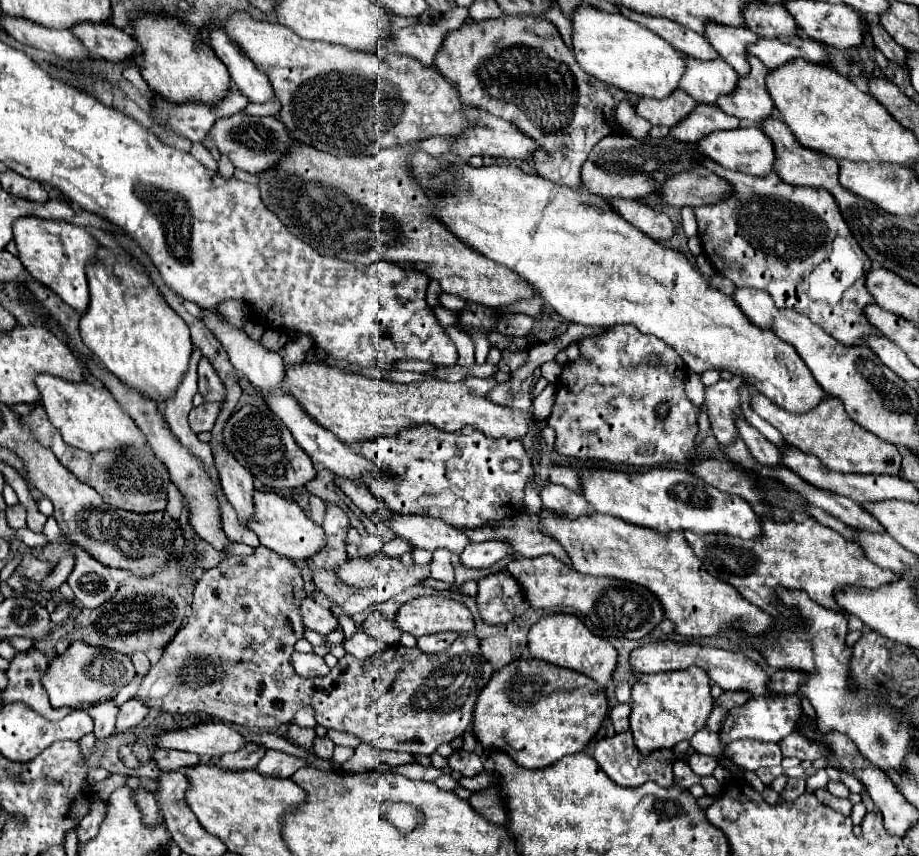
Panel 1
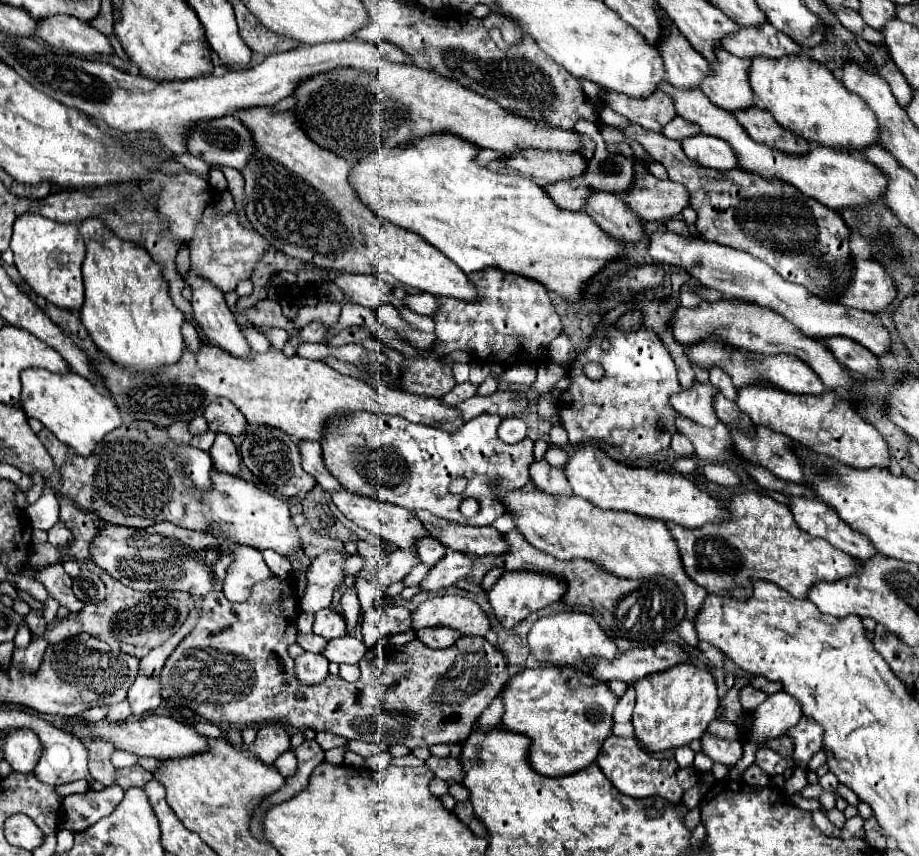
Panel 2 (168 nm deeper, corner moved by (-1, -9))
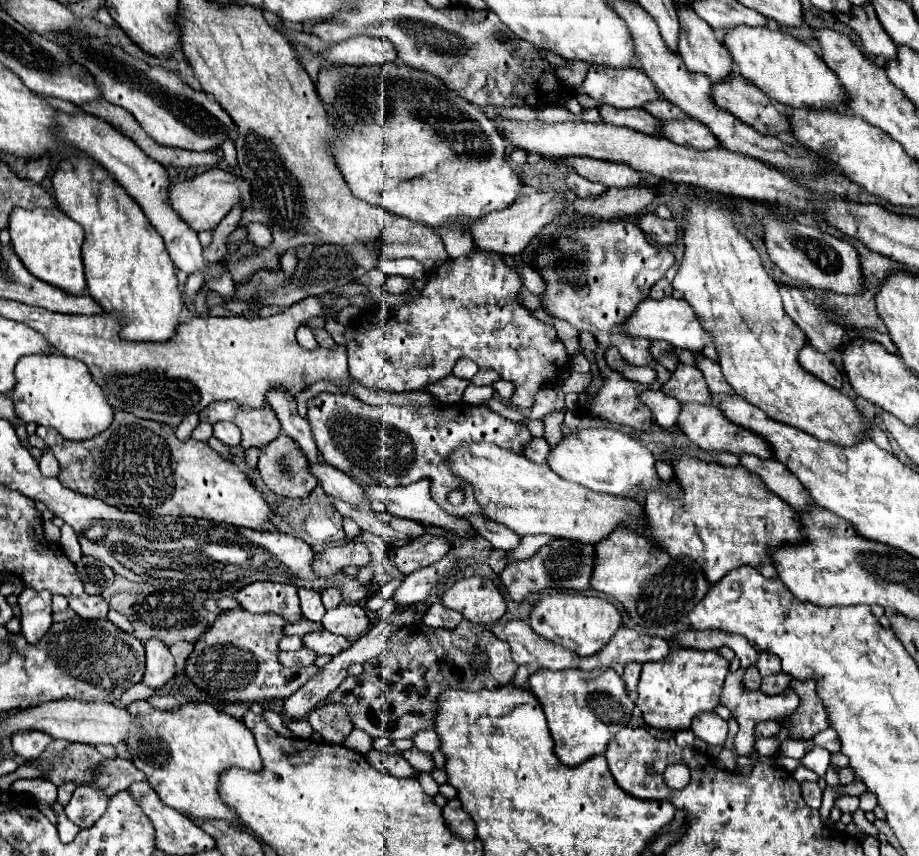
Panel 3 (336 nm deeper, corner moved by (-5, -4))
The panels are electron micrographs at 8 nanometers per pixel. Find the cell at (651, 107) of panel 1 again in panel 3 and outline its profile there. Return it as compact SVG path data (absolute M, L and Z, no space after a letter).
M594 65L576 93L586 93L598 103L608 103L622 109L642 107L644 103L658 99L654 83L636 67L614 69Z

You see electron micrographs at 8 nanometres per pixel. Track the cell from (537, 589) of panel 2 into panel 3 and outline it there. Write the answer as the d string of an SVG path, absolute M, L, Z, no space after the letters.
M554 539L554 543L544 545L532 557L524 561L512 561L502 571L502 583L506 585L510 597L522 603L530 593L540 593L546 589L574 589L586 591L590 587L590 577L594 571L596 551L592 543L580 543L570 539Z

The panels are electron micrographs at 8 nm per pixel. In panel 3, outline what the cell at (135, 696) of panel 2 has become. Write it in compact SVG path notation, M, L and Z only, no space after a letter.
M152 637L144 643L144 647L146 647L144 683L154 689L160 689L174 675L174 657L160 639Z

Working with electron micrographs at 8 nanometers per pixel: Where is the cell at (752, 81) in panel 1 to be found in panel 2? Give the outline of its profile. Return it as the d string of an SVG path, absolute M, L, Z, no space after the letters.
M718 48L718 60L712 64L716 76L708 76L700 90L710 98L712 104L728 110L748 110L754 102L754 92L748 82L750 60L732 56L724 48Z

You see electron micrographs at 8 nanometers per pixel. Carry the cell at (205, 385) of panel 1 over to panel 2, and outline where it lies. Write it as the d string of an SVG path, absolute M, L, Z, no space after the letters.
M216 398L212 404L208 404L204 410L204 418L208 420L212 432L224 432L236 436L242 434L246 428L242 412L226 398Z

